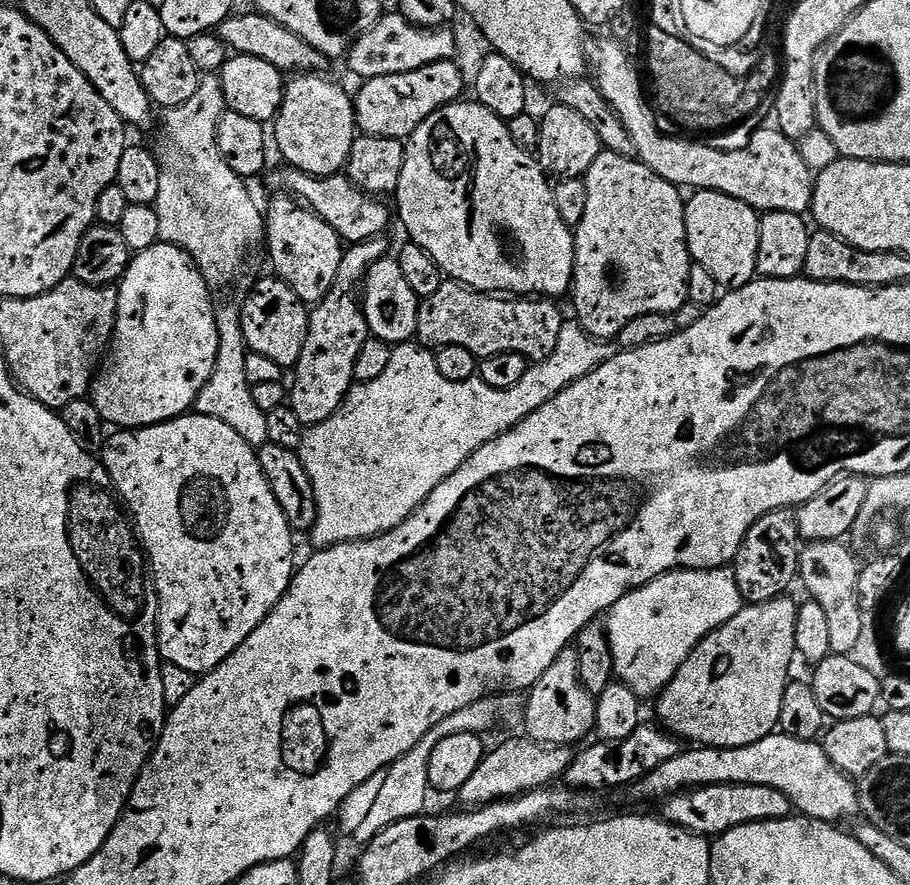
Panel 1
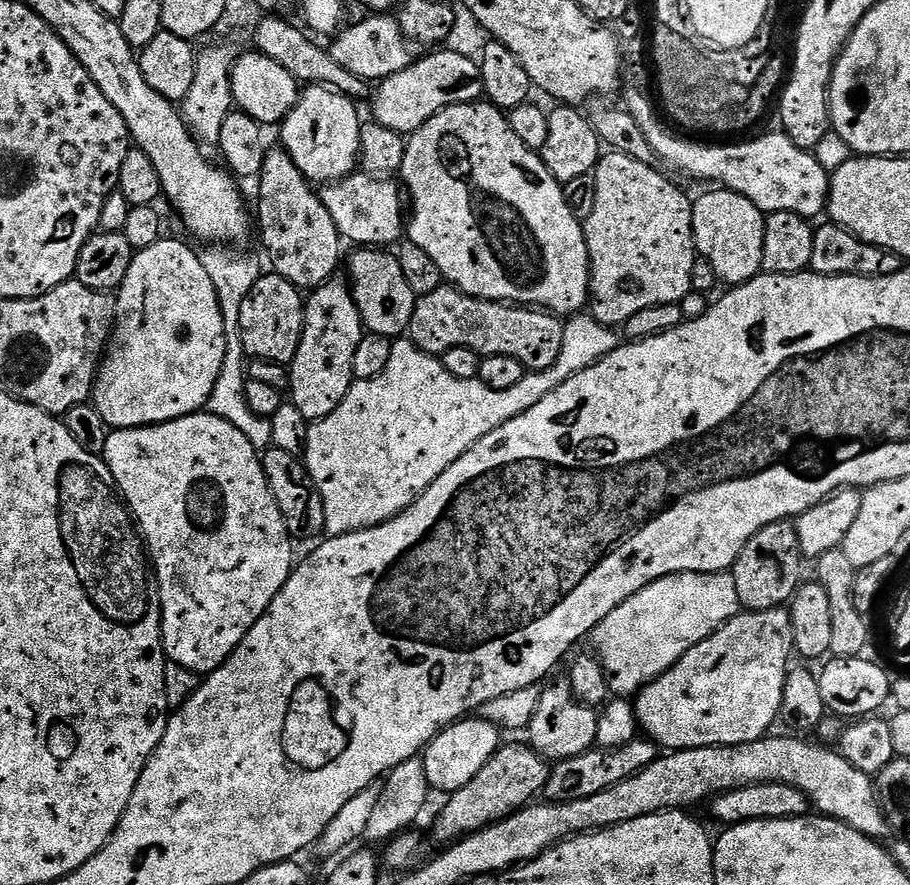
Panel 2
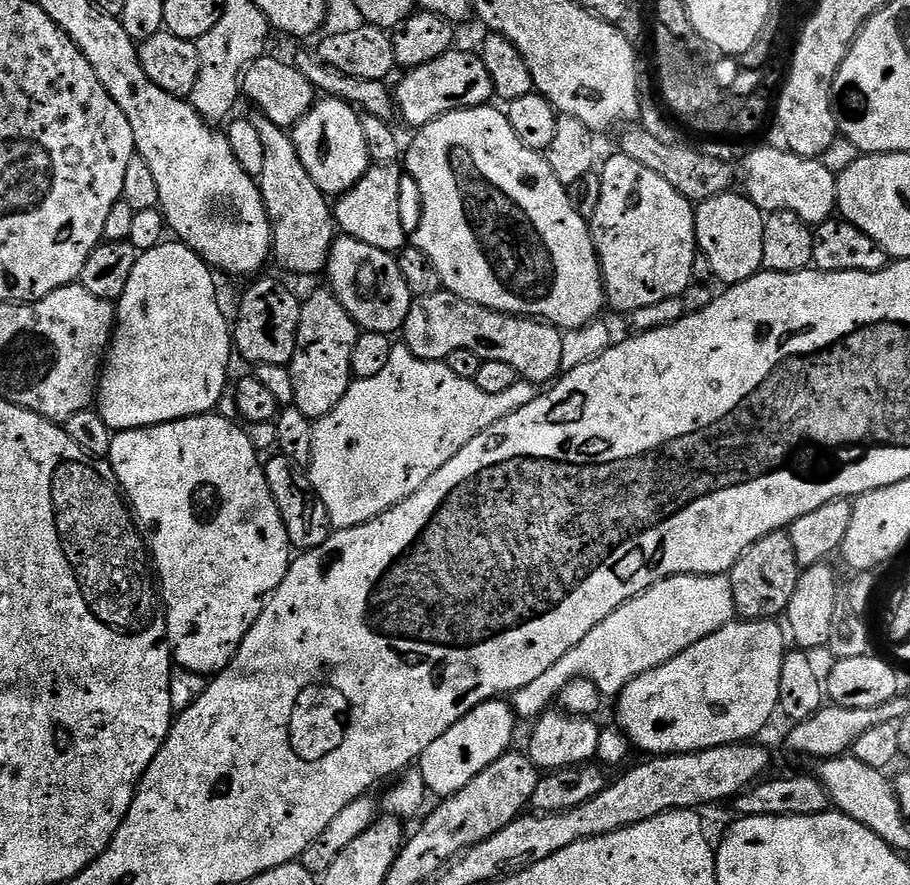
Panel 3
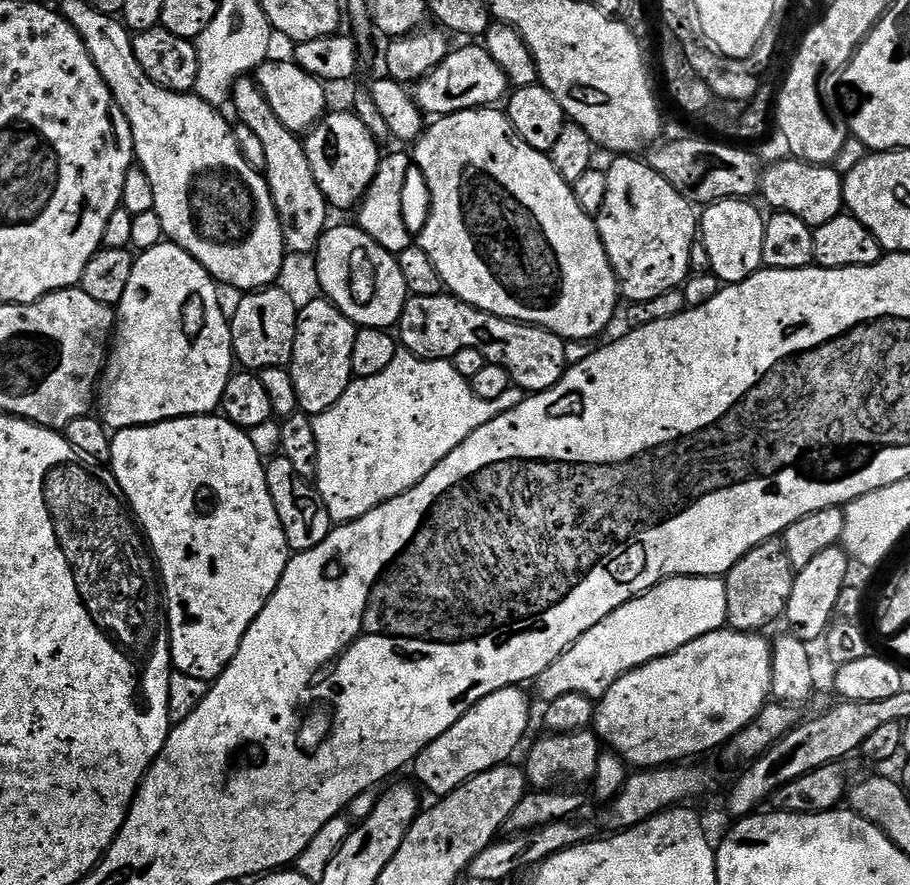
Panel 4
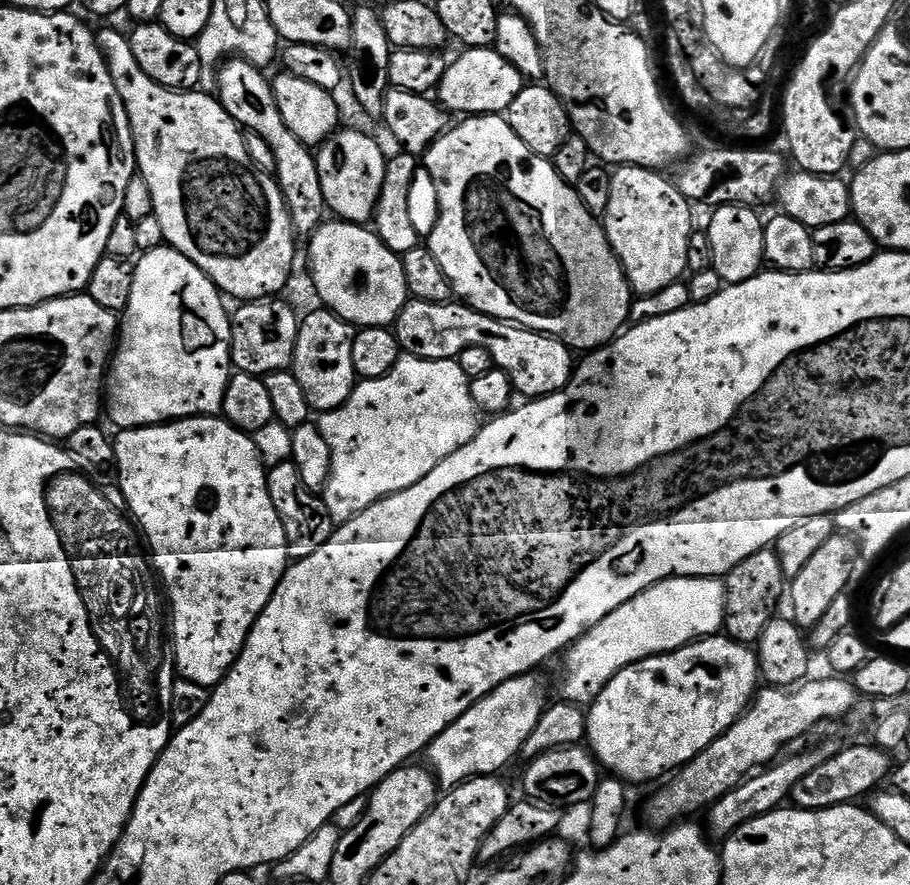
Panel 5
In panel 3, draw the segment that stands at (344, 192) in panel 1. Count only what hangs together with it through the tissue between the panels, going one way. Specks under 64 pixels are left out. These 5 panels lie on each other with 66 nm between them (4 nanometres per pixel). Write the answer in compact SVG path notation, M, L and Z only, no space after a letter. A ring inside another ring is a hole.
M373 163L367 174L335 201L334 223L337 229L343 235L358 238L358 242L366 242L366 246L374 246L383 252L399 253L406 244L404 212L400 209L400 191L404 188L404 180L406 184L406 176L399 163Z

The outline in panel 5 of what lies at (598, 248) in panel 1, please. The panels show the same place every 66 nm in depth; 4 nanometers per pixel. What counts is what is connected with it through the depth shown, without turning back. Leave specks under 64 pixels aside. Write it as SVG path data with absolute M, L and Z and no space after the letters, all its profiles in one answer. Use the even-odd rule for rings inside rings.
M625 164L612 172L610 206L606 206L602 223L636 296L654 294L688 272L688 247L694 231L692 208L675 183L659 171Z

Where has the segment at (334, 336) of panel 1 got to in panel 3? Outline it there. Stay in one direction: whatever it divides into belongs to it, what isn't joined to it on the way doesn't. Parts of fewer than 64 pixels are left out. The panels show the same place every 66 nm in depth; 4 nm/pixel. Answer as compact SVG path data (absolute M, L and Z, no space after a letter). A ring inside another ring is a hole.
M332 291L312 292L303 297L294 358L287 370L294 382L294 407L302 410L308 420L321 420L342 402L354 379L350 354L354 354L357 335L357 324Z

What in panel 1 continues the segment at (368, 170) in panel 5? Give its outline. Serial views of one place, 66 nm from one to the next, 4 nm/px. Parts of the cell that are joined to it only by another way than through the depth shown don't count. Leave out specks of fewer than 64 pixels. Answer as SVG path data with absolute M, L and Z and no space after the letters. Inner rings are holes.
M300 74L289 79L284 90L284 101L274 121L275 147L276 144L280 147L281 154L288 159L287 163L291 167L299 172L305 172L308 176L334 176L343 173L358 135L353 97L347 96L338 85L324 79L328 78L320 74Z

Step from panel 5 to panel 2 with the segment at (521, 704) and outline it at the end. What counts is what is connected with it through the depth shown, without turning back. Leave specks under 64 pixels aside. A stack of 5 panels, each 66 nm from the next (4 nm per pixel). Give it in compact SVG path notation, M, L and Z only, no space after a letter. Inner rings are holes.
M463 718L456 723L444 728L431 740L422 753L422 775L428 779L429 789L436 788L443 794L451 794L462 790L466 782L490 762L490 758L495 754L497 748L501 747L501 733L496 725L483 718ZM500 735L500 736L499 736Z

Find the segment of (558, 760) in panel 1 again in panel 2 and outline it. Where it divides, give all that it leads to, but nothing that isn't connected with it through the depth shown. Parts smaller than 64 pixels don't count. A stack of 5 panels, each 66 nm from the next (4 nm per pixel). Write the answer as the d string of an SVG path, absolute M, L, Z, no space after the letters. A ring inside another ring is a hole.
M527 743L507 744L497 748L490 762L486 762L486 766L482 766L482 770L478 770L478 774L474 774L474 778L466 782L466 786L462 786L462 790L451 793L445 799L448 801L445 802L444 809L436 816L436 836L441 840L441 845L448 846L471 833L481 832L489 824L496 824L508 816L513 816L543 793L550 771L549 761L538 755L533 748L529 748Z

